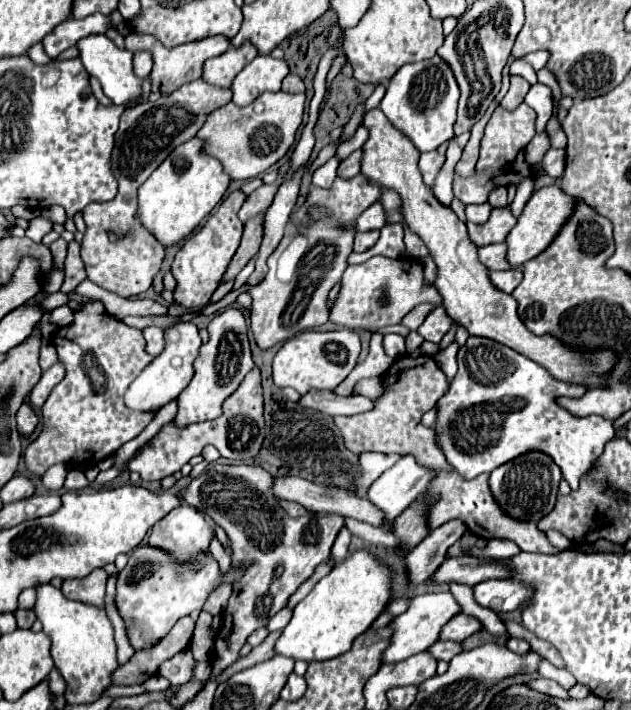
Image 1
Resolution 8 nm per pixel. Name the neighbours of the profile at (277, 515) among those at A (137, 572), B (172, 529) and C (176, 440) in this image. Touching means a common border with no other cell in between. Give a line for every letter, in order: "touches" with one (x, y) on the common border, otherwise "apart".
A: touches (239, 580)
B: touches (191, 505)
C: touches (239, 462)

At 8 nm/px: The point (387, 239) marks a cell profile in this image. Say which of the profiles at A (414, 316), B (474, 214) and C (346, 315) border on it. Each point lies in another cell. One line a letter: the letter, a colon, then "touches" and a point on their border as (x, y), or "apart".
A: apart
B: apart
C: touches (376, 256)

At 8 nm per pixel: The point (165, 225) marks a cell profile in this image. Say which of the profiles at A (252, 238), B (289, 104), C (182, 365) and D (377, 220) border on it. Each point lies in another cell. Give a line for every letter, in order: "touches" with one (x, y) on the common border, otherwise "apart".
A: apart
B: touches (213, 157)
C: apart
D: apart

